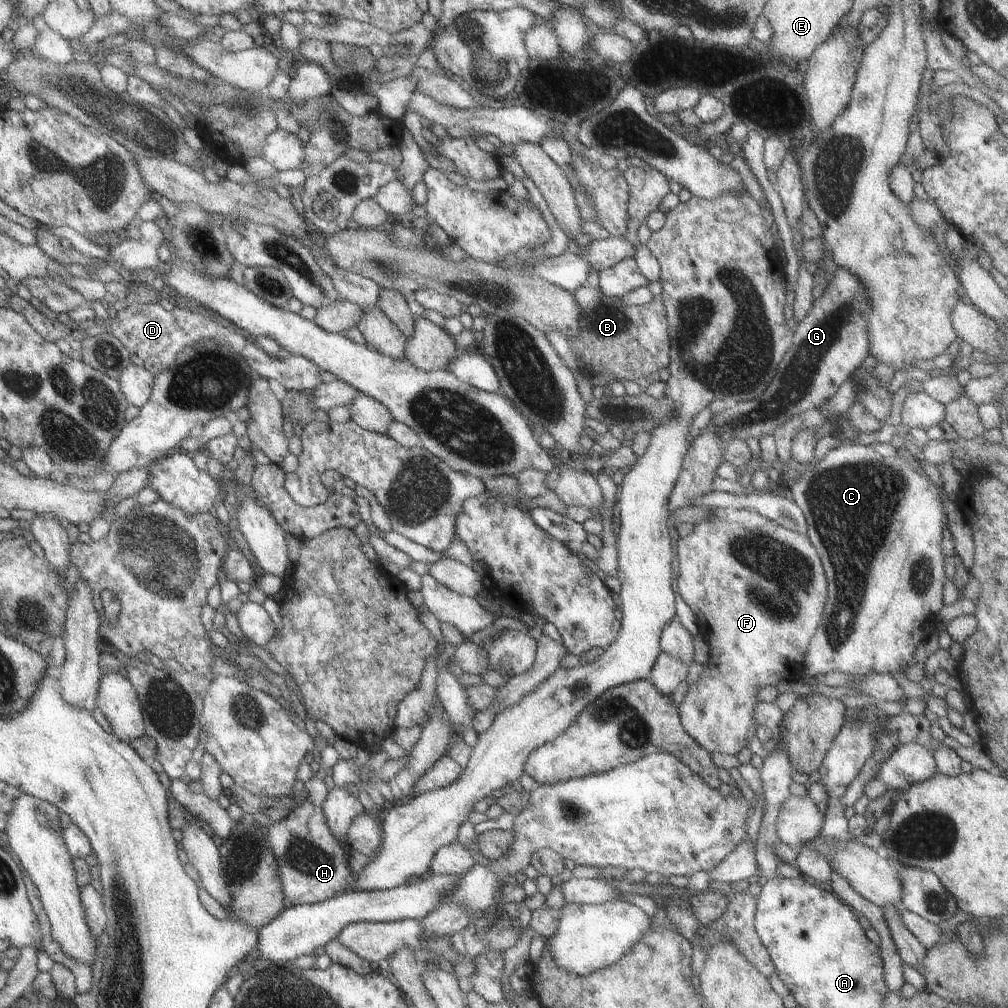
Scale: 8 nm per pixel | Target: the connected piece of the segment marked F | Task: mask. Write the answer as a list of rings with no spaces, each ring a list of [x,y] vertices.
[[[712,508],[711,512],[707,514],[707,518],[699,520],[693,524],[692,531],[682,537],[678,537],[673,544],[673,582],[679,598],[689,606],[695,618],[703,622],[701,626],[707,628],[708,632],[705,634],[705,640],[709,644],[709,654],[707,662],[703,663],[703,670],[697,676],[697,680],[687,688],[686,694],[681,700],[678,707],[679,722],[683,730],[708,753],[719,752],[719,754],[729,754],[733,756],[743,748],[745,740],[757,731],[757,727],[753,724],[753,706],[757,700],[757,690],[765,686],[776,686],[779,682],[788,681],[789,670],[791,666],[801,662],[801,656],[807,648],[809,638],[813,636],[813,632],[819,626],[821,620],[821,612],[825,608],[825,601],[827,599],[827,582],[821,562],[817,551],[809,542],[807,535],[799,534],[791,529],[783,528],[775,524],[772,520],[757,514],[747,509],[729,509],[729,508]]]

